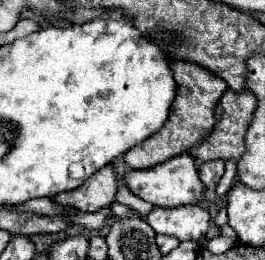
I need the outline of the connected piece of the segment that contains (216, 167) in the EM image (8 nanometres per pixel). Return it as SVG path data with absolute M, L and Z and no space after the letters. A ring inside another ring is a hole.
M205 161L199 165L199 179L207 191L215 191L223 173L225 173L225 161Z

